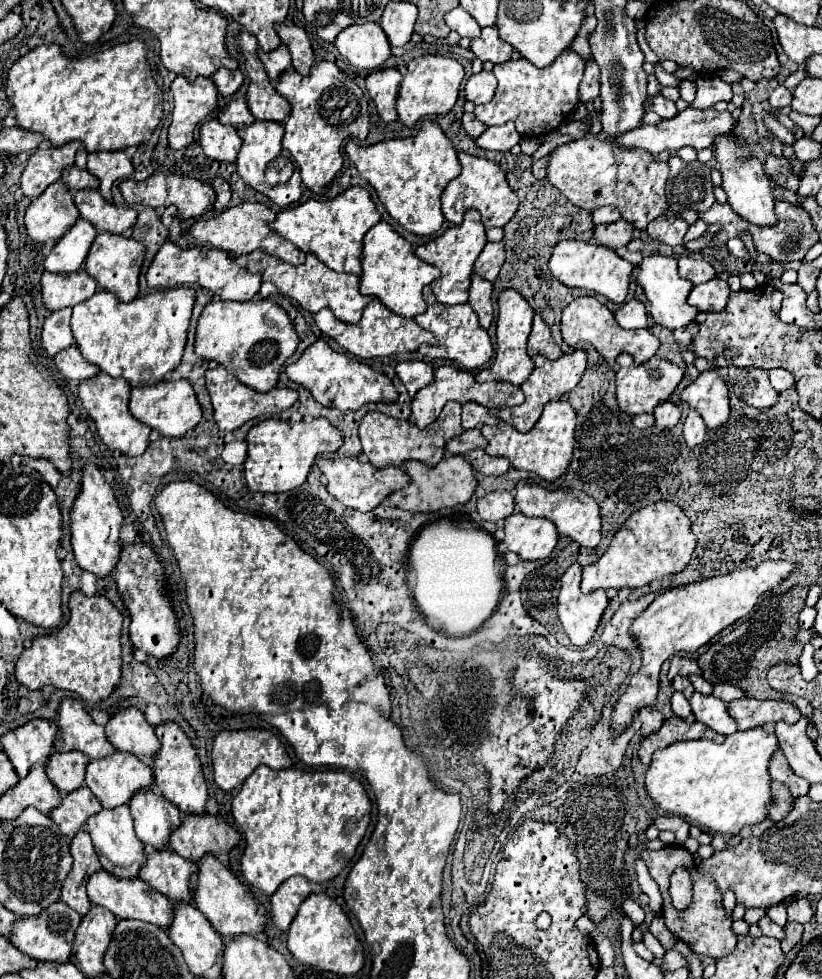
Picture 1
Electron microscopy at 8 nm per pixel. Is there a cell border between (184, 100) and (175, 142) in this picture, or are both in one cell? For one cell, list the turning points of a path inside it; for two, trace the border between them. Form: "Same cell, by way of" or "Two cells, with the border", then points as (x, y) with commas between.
Same cell, by way of (172, 138)

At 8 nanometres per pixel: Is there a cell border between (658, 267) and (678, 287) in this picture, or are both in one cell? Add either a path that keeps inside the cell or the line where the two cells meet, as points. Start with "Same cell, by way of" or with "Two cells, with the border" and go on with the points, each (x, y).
Same cell, by way of (673, 286)

